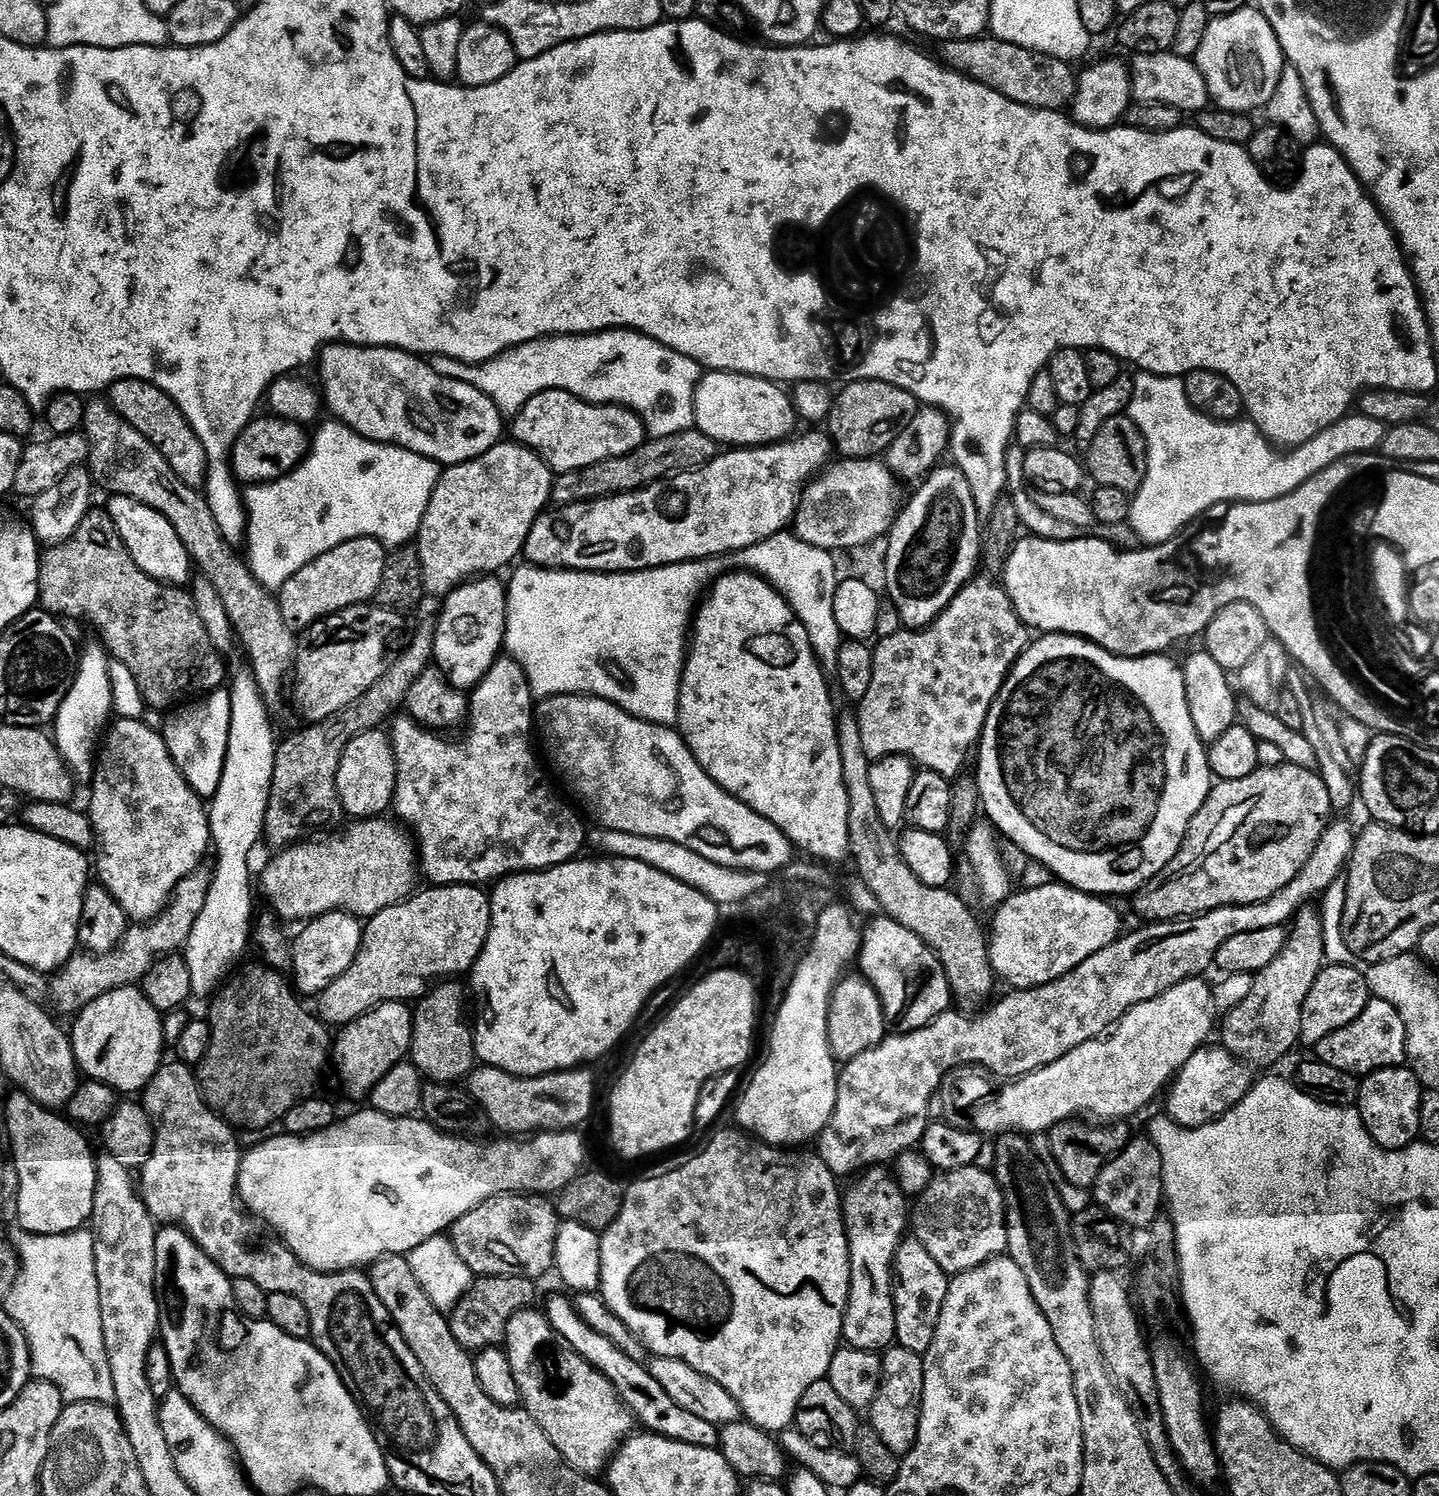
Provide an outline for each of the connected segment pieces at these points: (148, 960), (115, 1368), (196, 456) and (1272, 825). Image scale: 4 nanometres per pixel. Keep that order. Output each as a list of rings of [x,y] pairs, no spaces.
[[[201,866],[192,871],[178,886],[172,891],[172,899],[168,901],[166,907],[152,920],[136,922],[129,927],[125,936],[120,939],[120,944],[116,948],[111,948],[109,952],[89,952],[87,950],[77,951],[76,955],[70,957],[61,966],[51,973],[50,976],[50,1003],[60,1012],[72,1012],[78,1014],[90,1002],[102,998],[102,994],[110,994],[119,988],[130,988],[139,985],[148,977],[148,972],[155,967],[165,956],[179,953],[188,944],[190,934],[194,930],[194,922],[198,922],[198,914],[202,914],[202,906],[206,906],[206,898],[210,894],[212,885],[213,869],[208,866]]]
[[[104,1158],[98,1164],[100,1170],[100,1182],[96,1185],[96,1205],[92,1211],[91,1223],[94,1225],[94,1231],[97,1238],[96,1246],[96,1269],[98,1270],[98,1290],[101,1294],[101,1310],[102,1310],[102,1330],[104,1331],[104,1341],[106,1342],[106,1354],[108,1355],[108,1374],[114,1382],[114,1394],[116,1395],[114,1407],[120,1414],[120,1421],[124,1423],[126,1434],[130,1438],[130,1446],[134,1446],[134,1454],[138,1454],[138,1460],[174,1460],[174,1454],[170,1450],[170,1446],[166,1440],[164,1433],[164,1425],[162,1423],[162,1408],[158,1403],[154,1391],[151,1390],[150,1378],[147,1377],[147,1360],[153,1345],[157,1343],[158,1333],[162,1328],[162,1316],[160,1320],[160,1308],[162,1312],[162,1296],[156,1293],[156,1268],[158,1269],[158,1261],[156,1259],[156,1234],[158,1231],[157,1221],[152,1219],[152,1215],[148,1212],[148,1207],[144,1205],[137,1185],[134,1183],[134,1176],[129,1169],[122,1166],[122,1162],[111,1158]]]
[[[119,380],[110,389],[110,403],[116,413],[138,434],[142,434],[159,452],[166,462],[191,488],[200,488],[208,474],[208,455],[190,422],[178,410],[178,406],[158,386],[145,380]]]
[[[1284,763],[1277,768],[1259,767],[1254,774],[1250,774],[1241,780],[1219,781],[1213,787],[1212,793],[1208,795],[1208,801],[1202,806],[1202,810],[1193,818],[1192,824],[1188,828],[1188,839],[1184,841],[1184,847],[1176,855],[1176,859],[1172,861],[1170,871],[1151,889],[1153,892],[1148,896],[1148,912],[1152,915],[1151,919],[1156,922],[1161,920],[1182,920],[1186,916],[1202,916],[1205,912],[1213,912],[1231,904],[1261,904],[1270,898],[1274,898],[1274,894],[1278,894],[1286,886],[1290,886],[1290,882],[1294,882],[1294,878],[1308,864],[1308,859],[1317,852],[1320,841],[1324,839],[1329,831],[1328,819],[1333,818],[1333,816],[1334,811],[1330,802],[1330,793],[1324,785],[1324,780],[1319,771],[1303,768],[1297,764]]]

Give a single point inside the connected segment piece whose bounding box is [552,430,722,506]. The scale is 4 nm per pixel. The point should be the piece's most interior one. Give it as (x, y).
(659, 459)

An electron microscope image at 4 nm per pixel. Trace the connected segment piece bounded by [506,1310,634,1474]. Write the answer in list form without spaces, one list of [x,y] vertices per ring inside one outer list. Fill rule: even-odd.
[[[525,1310],[517,1314],[509,1324],[506,1341],[509,1357],[524,1356],[524,1361],[518,1364],[523,1403],[542,1426],[550,1442],[554,1442],[554,1446],[573,1468],[585,1474],[603,1473],[615,1456],[617,1448],[633,1431],[634,1417],[624,1407],[615,1386],[602,1375],[595,1377],[596,1388],[571,1388],[568,1384],[560,1385],[567,1378],[568,1372],[574,1371],[576,1364],[578,1365],[577,1354],[567,1340],[558,1339],[551,1319],[545,1313],[543,1316],[536,1311]],[[535,1352],[548,1352],[550,1359],[557,1359],[553,1381],[548,1380],[544,1372],[532,1372],[536,1368]]]

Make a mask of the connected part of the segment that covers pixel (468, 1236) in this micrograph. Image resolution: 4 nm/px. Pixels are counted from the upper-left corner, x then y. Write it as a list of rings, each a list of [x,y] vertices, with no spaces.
[[[506,1192],[483,1200],[450,1229],[450,1239],[458,1258],[480,1278],[521,1276],[539,1281],[553,1271],[556,1263],[556,1239],[562,1220],[556,1205],[544,1194]]]

